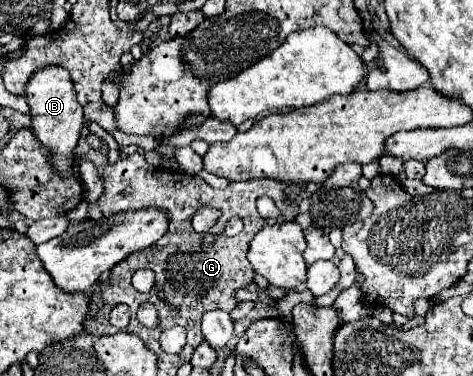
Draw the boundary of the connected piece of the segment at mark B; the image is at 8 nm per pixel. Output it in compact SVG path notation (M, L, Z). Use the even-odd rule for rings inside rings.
M46 67L38 71L26 85L26 101L30 105L30 117L34 135L38 141L52 151L52 163L62 175L70 175L74 165L74 149L80 137L84 113L82 105L76 101L76 91L70 81L70 73L62 67Z

